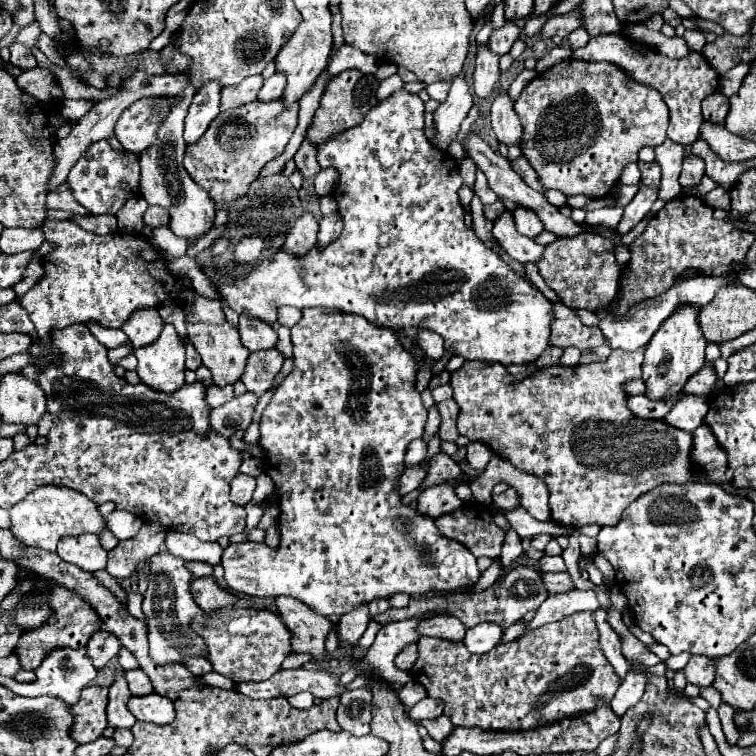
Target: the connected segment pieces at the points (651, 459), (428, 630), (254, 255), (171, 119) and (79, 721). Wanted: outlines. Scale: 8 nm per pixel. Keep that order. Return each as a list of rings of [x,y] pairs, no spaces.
[[[614,349],[606,361],[536,369],[520,383],[504,383],[502,365],[466,361],[450,377],[454,399],[460,407],[458,431],[470,441],[486,443],[496,455],[508,459],[516,469],[542,479],[550,491],[548,505],[554,523],[566,527],[582,527],[592,523],[600,527],[616,525],[622,511],[648,489],[654,489],[660,483],[704,481],[704,477],[692,469],[692,433],[672,427],[662,419],[644,421],[640,417],[632,417],[624,383],[640,377],[642,359],[644,349],[636,349],[636,353]]]
[[[450,615],[430,617],[430,619],[420,621],[420,635],[462,641],[464,633],[466,633],[466,627],[456,617],[450,617]]]
[[[244,237],[234,247],[232,263],[234,265],[254,265],[256,259],[260,257],[262,249],[264,249],[264,239],[262,237]]]
[[[186,87],[184,93],[170,97],[170,115],[158,129],[158,139],[154,145],[150,145],[146,151],[140,153],[140,191],[148,205],[158,205],[168,209],[170,213],[170,229],[176,237],[180,239],[190,239],[190,237],[200,237],[208,233],[214,227],[214,201],[208,197],[208,193],[192,181],[188,171],[182,165],[186,141],[182,139],[182,129],[184,129],[184,117],[188,111],[188,105],[194,97],[194,87]]]
[[[88,685],[84,689],[80,701],[72,707],[74,715],[72,737],[78,743],[96,741],[102,735],[102,731],[108,727],[106,705],[108,705],[108,687]]]

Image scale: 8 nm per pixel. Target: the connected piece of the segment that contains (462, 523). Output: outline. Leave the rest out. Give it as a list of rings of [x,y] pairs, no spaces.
[[[462,505],[452,513],[444,513],[444,517],[436,517],[436,527],[444,537],[462,541],[474,557],[500,557],[504,529],[492,521],[488,507]]]

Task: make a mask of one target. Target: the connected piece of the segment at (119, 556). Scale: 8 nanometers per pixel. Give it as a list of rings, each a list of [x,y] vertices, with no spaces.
[[[146,523],[138,531],[136,537],[120,541],[110,553],[108,553],[108,565],[106,571],[114,577],[130,577],[138,563],[144,559],[150,559],[154,553],[162,549],[164,543],[164,527],[158,523]]]

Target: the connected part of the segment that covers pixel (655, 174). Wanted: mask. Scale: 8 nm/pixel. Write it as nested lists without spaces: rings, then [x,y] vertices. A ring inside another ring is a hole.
[[[638,163],[640,171],[642,171],[642,185],[652,187],[652,185],[660,185],[660,165],[654,163]]]

